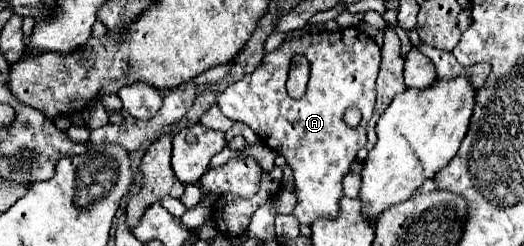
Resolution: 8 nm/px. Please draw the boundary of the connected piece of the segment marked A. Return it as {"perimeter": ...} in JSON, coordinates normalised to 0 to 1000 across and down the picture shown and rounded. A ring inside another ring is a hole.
{"perimeter":[[[683,110],[603,126],[553,150],[550,167],[538,175],[534,199],[508,215],[500,256],[477,305],[466,305],[458,329],[435,346],[416,386],[416,435],[431,476],[469,500],[496,557],[504,589],[546,638],[565,728],[561,776],[569,793],[569,833],[561,850],[561,874],[576,915],[595,915],[603,890],[641,890],[649,866],[649,809],[656,801],[653,728],[668,703],[683,606],[698,589],[698,508],[710,476],[718,419],[721,280],[725,280],[725,191],[714,191],[714,159],[691,134]],[[561,224],[580,224],[592,256],[592,329],[584,386],[576,402],[557,402],[546,378],[546,321]],[[664,435],[679,435],[691,451],[691,492],[679,524],[664,516],[653,492],[653,467]]]}

